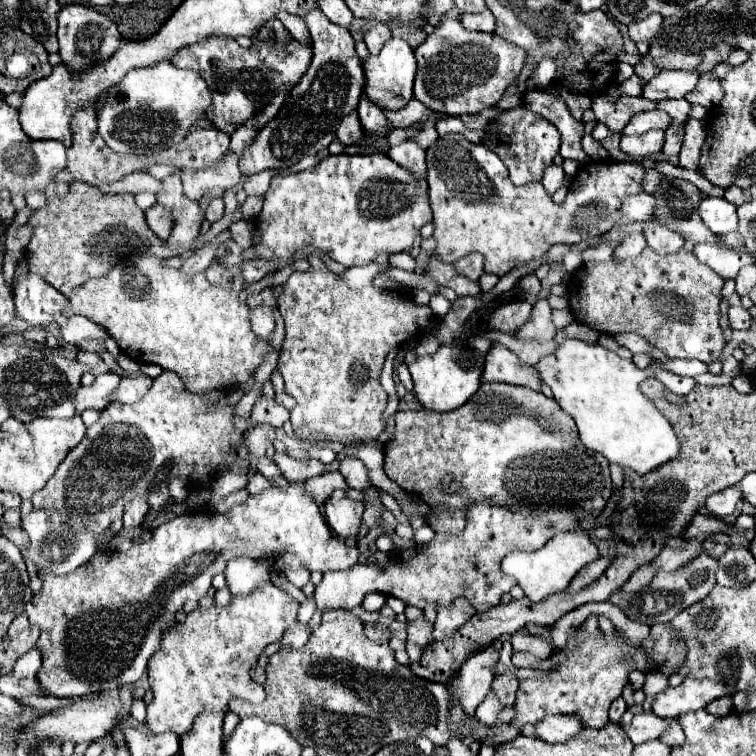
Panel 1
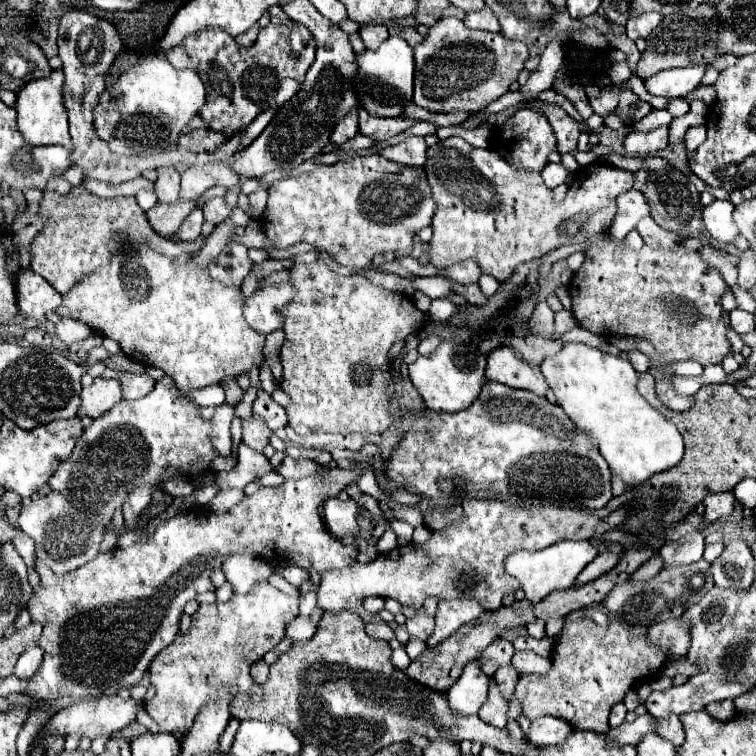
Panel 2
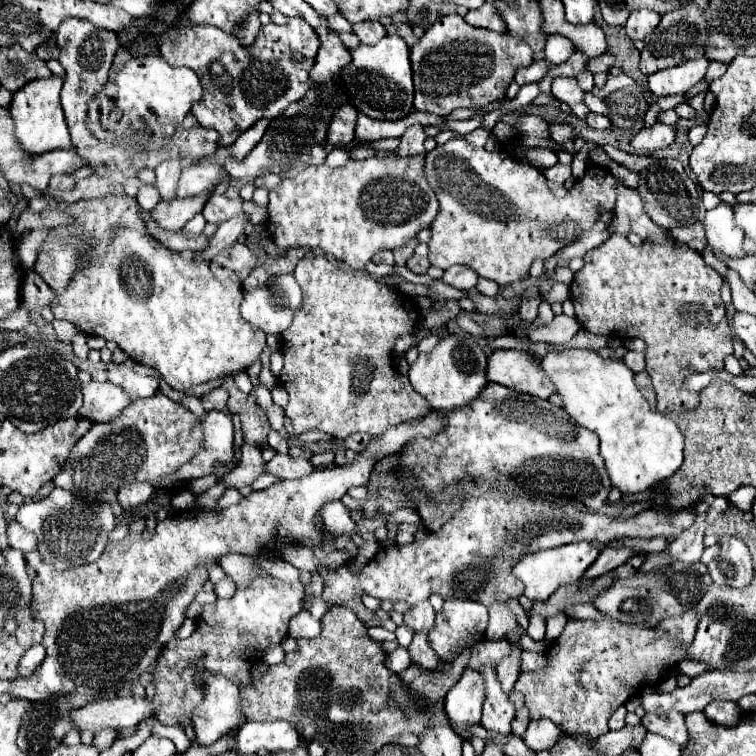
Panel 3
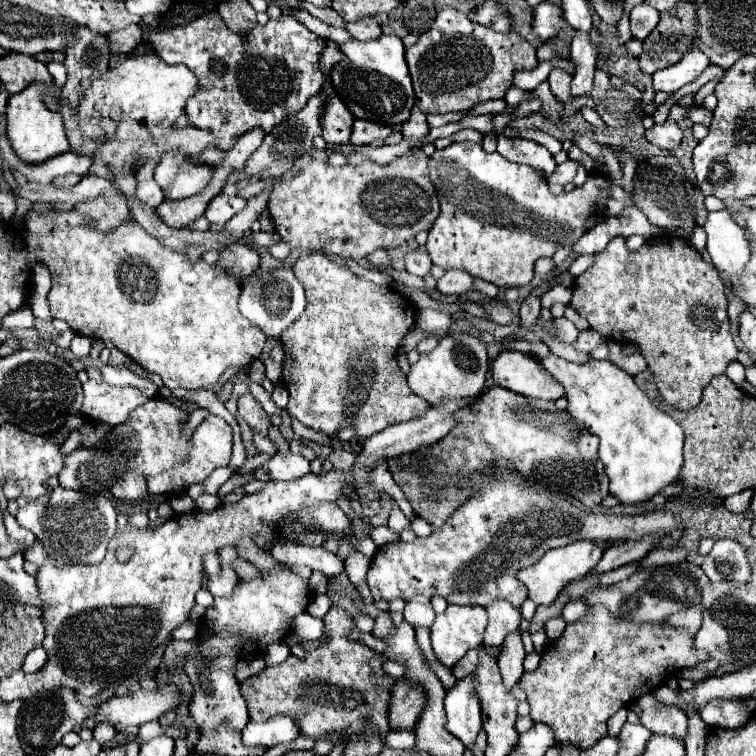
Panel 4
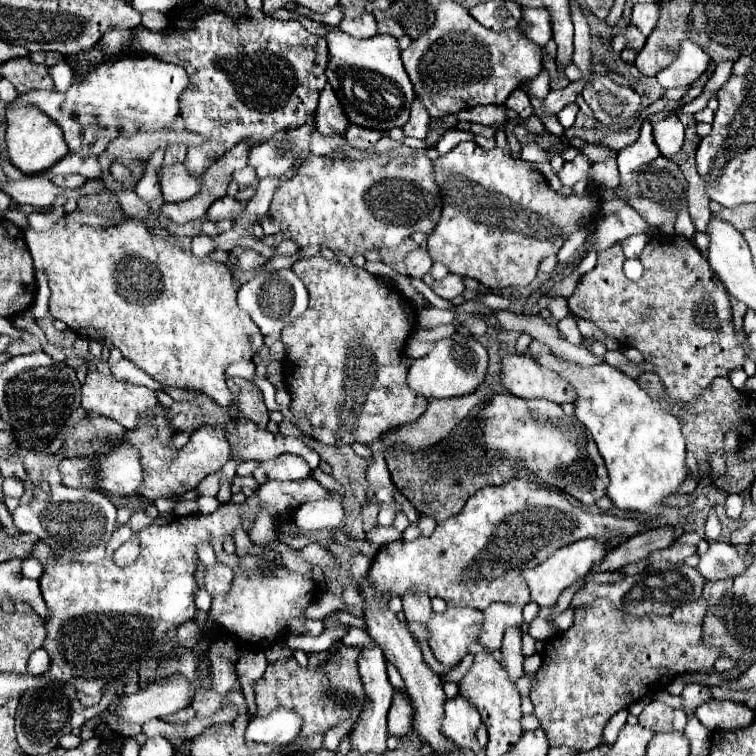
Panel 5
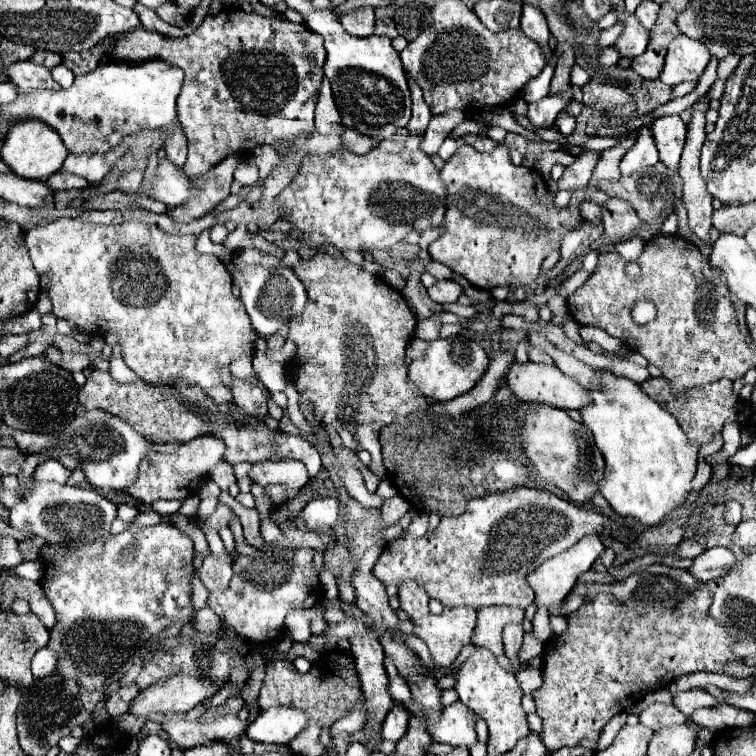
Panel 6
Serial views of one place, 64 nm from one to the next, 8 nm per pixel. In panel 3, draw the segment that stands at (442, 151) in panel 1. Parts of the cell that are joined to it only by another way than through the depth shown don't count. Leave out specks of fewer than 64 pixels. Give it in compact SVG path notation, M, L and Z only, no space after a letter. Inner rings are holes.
M452 138L446 144L436 146L428 152L426 158L426 178L440 202L438 216L434 218L430 228L430 264L442 270L450 268L452 264L470 264L470 268L474 268L478 276L494 280L500 286L528 278L530 264L536 258L550 258L560 248L576 242L594 224L610 224L616 188L622 184L622 180L612 176L608 168L592 164L586 168L584 178L576 180L576 184L568 190L564 198L556 198L538 168L516 162L502 152L488 152L484 148L476 148L464 138Z

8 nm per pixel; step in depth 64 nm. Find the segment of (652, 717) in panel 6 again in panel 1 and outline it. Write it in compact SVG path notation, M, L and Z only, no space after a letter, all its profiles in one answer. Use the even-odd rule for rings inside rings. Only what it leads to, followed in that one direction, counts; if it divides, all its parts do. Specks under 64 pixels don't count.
M676 724L674 728L670 728L670 732L664 732L662 736L660 736L660 740L664 742L664 744L668 744L668 746L682 746L684 744L684 732L682 732L682 728Z

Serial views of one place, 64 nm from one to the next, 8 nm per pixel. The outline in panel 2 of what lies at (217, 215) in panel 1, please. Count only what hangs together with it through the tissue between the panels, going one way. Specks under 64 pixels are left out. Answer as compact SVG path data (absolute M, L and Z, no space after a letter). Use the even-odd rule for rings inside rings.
M212 198L212 200L208 200L202 210L204 210L204 218L208 222L212 222L212 224L220 224L222 220L226 220L230 216L230 208L226 206L224 198Z

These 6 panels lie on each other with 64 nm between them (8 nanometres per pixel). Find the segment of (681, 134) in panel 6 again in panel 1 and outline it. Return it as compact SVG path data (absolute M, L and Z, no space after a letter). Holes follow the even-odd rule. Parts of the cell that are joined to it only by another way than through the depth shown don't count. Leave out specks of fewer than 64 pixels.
M648 130L640 136L622 136L620 138L620 150L632 158L644 158L648 154L660 152L664 144L664 132L662 130Z

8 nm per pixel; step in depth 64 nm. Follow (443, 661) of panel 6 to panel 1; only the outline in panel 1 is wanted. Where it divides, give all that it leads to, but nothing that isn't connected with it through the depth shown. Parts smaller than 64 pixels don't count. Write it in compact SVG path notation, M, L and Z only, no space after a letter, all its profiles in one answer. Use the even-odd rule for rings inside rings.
M454 606L438 608L438 618L434 622L434 640L438 642L438 640L454 636L454 632L472 618L472 614L474 614L474 610L464 612L464 610L458 610Z

